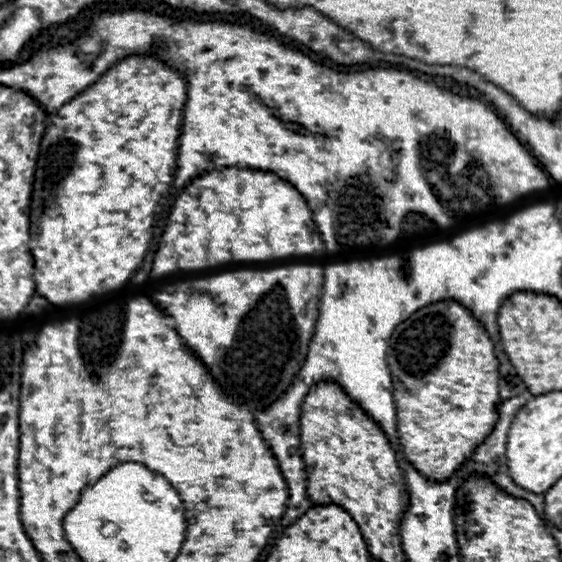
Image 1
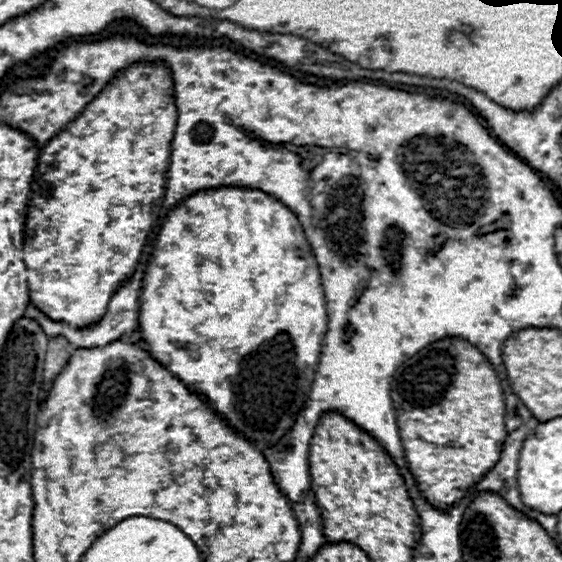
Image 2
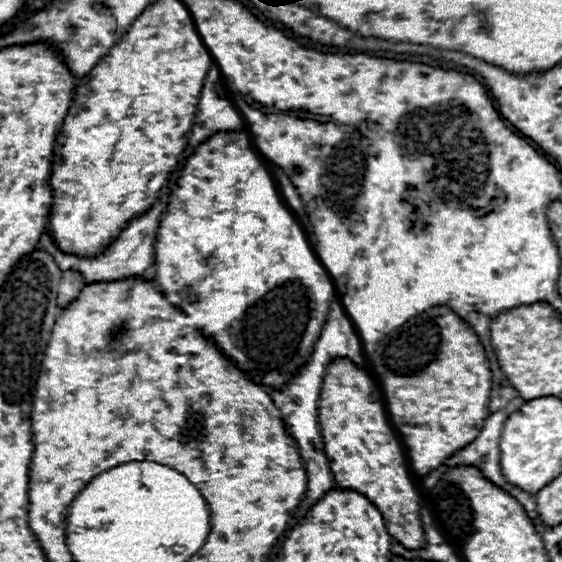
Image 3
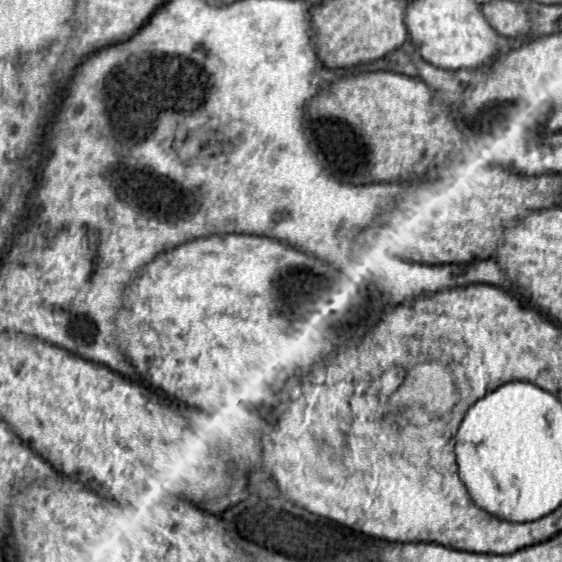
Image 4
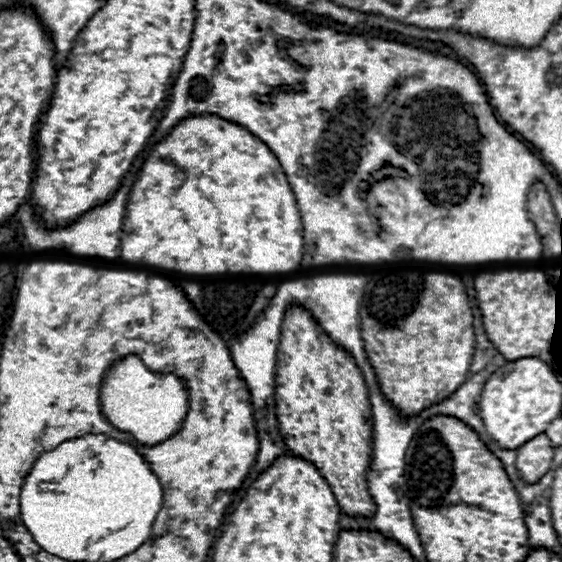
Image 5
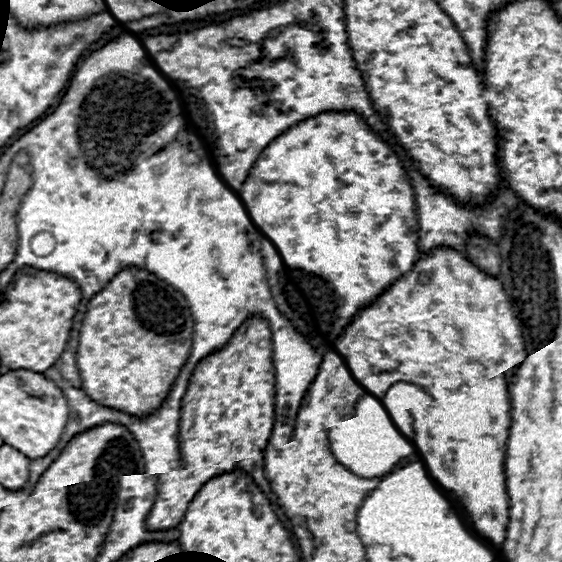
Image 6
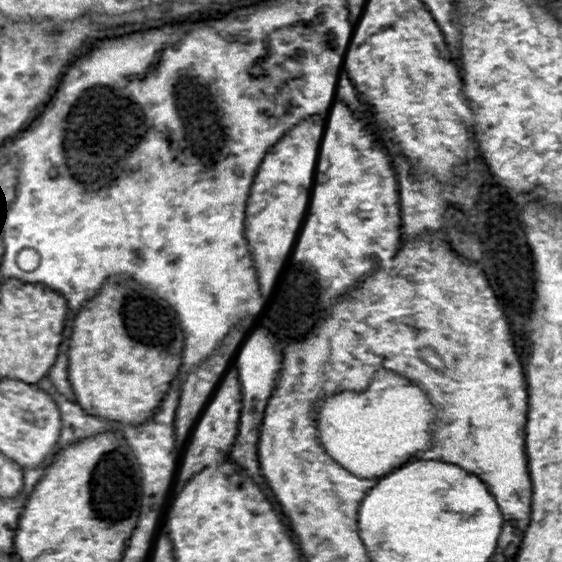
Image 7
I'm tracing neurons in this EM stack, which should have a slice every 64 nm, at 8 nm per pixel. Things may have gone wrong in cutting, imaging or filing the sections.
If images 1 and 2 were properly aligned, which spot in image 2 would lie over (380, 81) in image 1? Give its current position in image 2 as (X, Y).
(361, 100)

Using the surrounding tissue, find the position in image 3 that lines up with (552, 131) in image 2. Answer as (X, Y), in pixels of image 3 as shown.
(558, 113)

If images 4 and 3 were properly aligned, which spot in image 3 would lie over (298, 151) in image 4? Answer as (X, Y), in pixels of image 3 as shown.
(404, 298)

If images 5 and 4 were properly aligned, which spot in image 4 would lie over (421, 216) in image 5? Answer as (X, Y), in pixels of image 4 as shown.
(214, 113)

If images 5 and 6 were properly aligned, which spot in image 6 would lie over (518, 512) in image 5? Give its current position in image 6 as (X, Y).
(0, 535)

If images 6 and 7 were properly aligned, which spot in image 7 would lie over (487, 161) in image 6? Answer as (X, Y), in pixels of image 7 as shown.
(471, 156)

